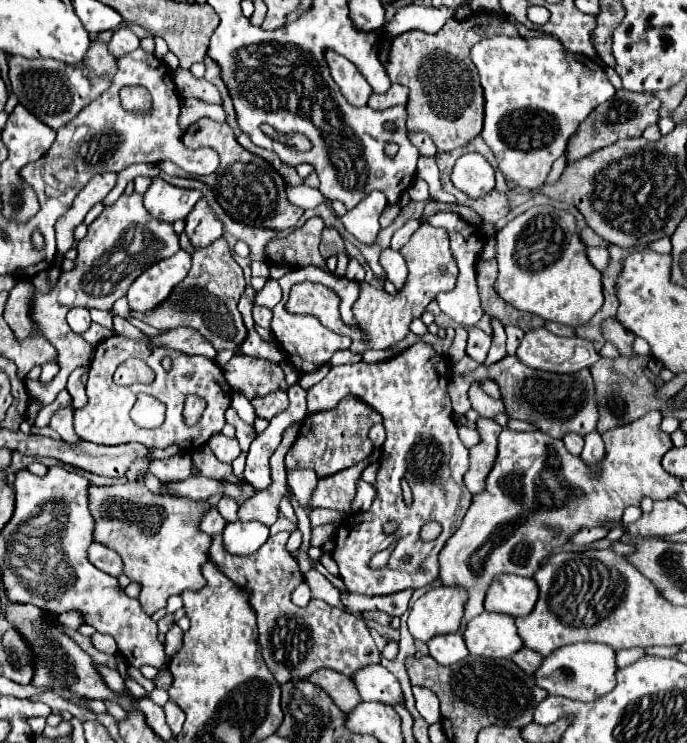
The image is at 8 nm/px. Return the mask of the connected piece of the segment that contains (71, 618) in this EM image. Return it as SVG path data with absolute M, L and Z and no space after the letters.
M71 610L58 616L58 621L67 628L78 630L84 623L80 612Z

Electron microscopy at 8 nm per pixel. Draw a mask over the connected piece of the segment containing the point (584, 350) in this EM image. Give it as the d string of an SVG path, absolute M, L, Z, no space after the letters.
M533 329L525 333L521 345L517 347L517 357L531 369L541 369L551 373L577 373L585 367L591 367L599 359L599 353L595 351L593 343L583 337L559 337L545 329Z

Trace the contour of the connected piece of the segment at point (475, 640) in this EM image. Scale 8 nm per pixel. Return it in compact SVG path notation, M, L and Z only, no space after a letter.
M483 611L467 623L463 639L469 653L489 659L511 659L523 647L515 617L503 613Z

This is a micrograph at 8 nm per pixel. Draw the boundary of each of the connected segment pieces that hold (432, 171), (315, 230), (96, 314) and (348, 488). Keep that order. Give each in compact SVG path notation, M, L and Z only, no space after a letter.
M421 155L419 163L417 163L417 177L427 181L429 191L431 191L433 197L437 197L439 201L445 201L445 203L455 203L455 197L441 189L441 179L439 179L439 169L435 165L435 159Z
M315 216L303 227L295 229L289 237L281 241L273 241L267 245L267 259L279 265L289 267L305 267L305 265L317 265L321 269L325 267L325 259L319 255L319 241L323 231L323 221Z
M95 309L95 311L91 311L91 319L93 319L95 323L99 323L101 327L105 327L105 329L113 331L113 317L111 317L111 313Z
M375 449L363 463L357 463L355 467L349 467L345 471L339 471L337 475L319 479L309 507L327 507L327 509L337 509L343 513L343 517L351 515L351 501L355 497L355 483L361 477L363 469L367 463L373 463L379 459L379 449Z

